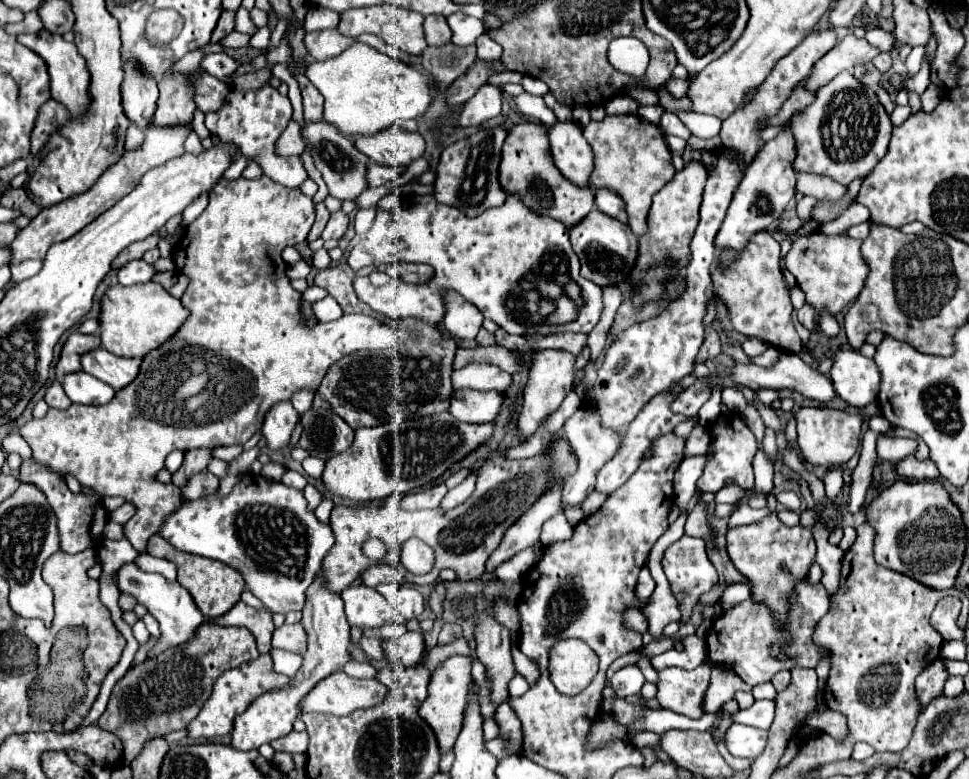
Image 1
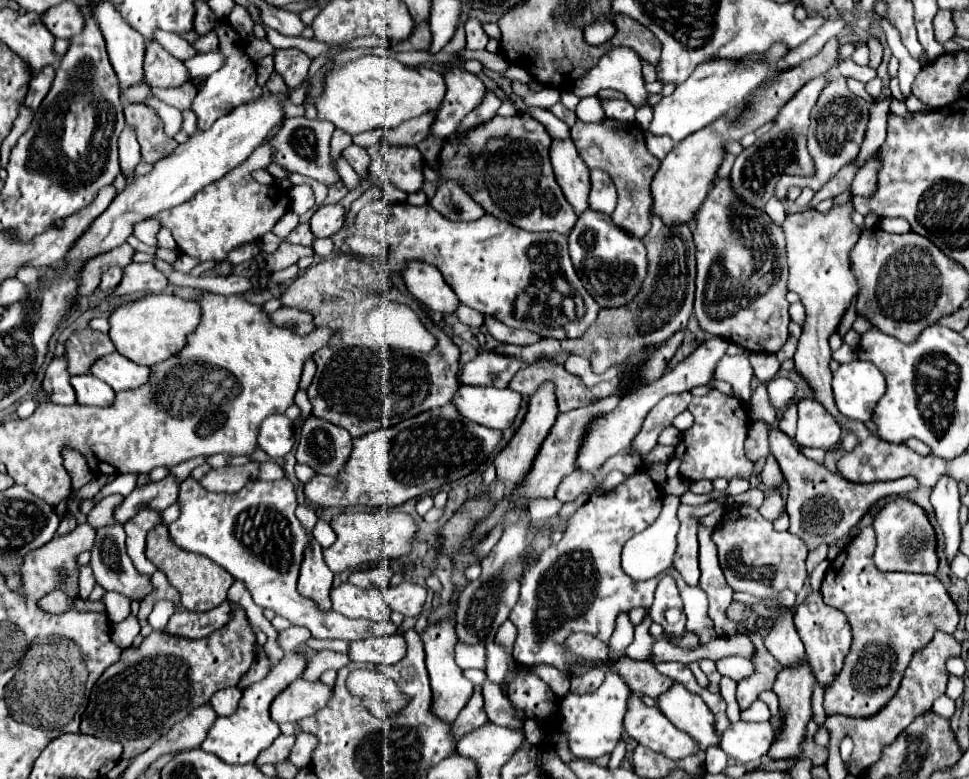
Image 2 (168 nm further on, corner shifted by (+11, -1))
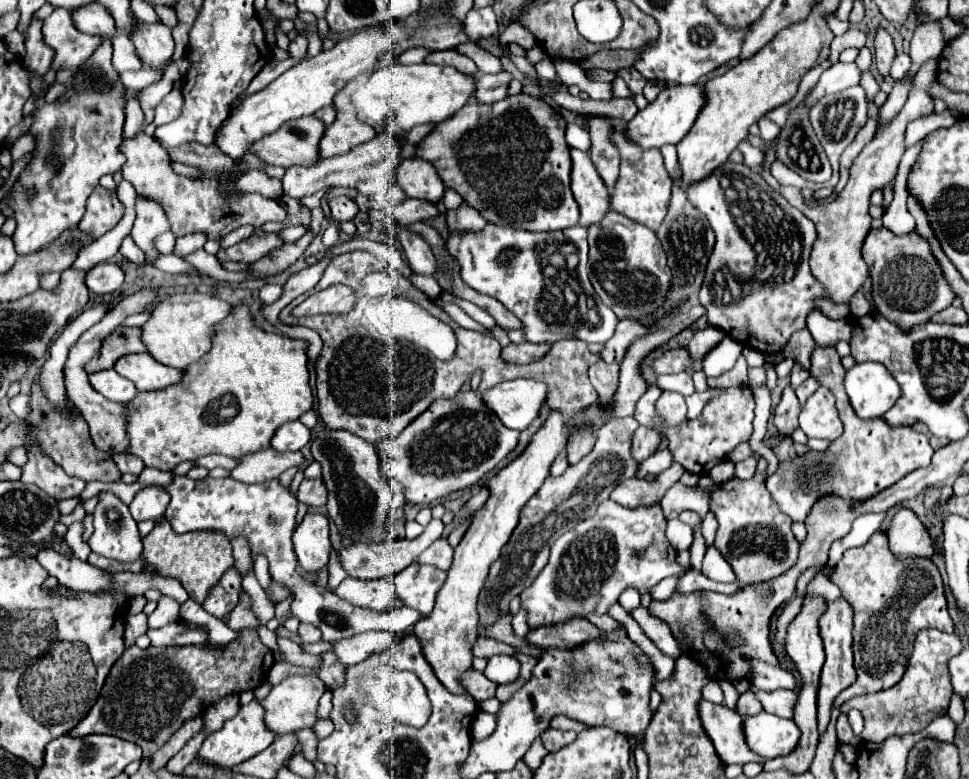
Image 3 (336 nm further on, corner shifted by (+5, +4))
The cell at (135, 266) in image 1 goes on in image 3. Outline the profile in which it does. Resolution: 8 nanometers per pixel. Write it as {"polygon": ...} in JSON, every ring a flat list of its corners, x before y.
{"polygon":[[112,262,96,264,92,270,88,270,88,274,84,278,84,284,88,286,88,290,98,296,116,292,122,286,122,282,124,282,122,270,120,270,120,266,116,266]]}

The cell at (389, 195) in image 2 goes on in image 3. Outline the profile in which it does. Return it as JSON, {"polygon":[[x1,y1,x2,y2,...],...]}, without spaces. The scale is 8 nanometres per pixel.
{"polygon":[[378,134,374,140,370,140,362,146,356,146,348,154,318,160,312,166,290,166,286,170,286,174,282,176,282,190,284,190,284,194,288,194,292,198,304,198,304,196,316,194,320,190,346,186,346,188,356,188,358,192,362,192,366,196,376,196,376,194,382,194,388,190,394,170,398,166,398,154,400,154,400,140]]}

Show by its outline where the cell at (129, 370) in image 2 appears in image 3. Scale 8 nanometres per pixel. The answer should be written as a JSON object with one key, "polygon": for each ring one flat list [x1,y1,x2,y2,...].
{"polygon":[[148,352,144,354,130,354,126,358,120,358,114,366,114,370,126,378,130,378,140,392,144,390,164,390,172,384,182,382,182,370,164,366,150,358]]}

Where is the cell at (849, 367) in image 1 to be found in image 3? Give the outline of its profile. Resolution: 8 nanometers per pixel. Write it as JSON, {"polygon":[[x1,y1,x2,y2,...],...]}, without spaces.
{"polygon":[[862,362,846,372,846,392,862,420,884,416,900,398,902,390,886,366]]}

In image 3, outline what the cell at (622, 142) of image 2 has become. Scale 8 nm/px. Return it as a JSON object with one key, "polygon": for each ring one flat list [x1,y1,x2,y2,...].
{"polygon":[[614,132,612,138,614,138,614,144,618,144,618,150,622,156,620,176,612,192,612,210,628,216,634,222,648,226,650,230,658,230,658,226,662,224,668,212,670,188,672,188,670,176,666,174,666,168,662,162,662,154,660,150,638,150,636,146,630,146,630,142,626,142,622,132]]}

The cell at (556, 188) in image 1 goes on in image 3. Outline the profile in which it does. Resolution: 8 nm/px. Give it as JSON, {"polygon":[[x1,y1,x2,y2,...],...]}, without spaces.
{"polygon":[[520,92,490,106,466,104,418,142,416,158,428,160,444,186,456,190,486,222,530,232,554,232,576,226,580,218,570,190,572,160,564,132,566,120,556,108]]}

